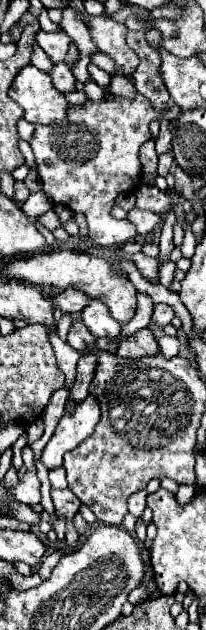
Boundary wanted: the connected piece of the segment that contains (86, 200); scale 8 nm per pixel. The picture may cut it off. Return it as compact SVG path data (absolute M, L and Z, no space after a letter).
M137 94L135 100L117 96L115 100L85 100L83 104L69 104L67 118L61 124L37 124L29 140L43 192L55 202L73 212L87 216L89 236L99 246L123 246L133 240L137 230L129 220L111 216L115 198L137 188L141 178L139 148L149 140L149 122L167 118L175 120L181 110L177 104L167 112L155 110L149 100Z

